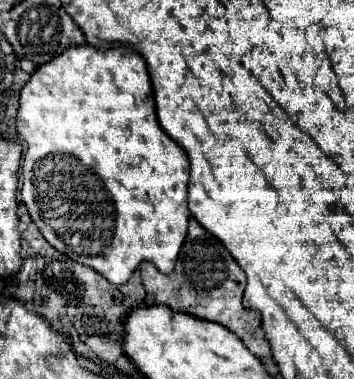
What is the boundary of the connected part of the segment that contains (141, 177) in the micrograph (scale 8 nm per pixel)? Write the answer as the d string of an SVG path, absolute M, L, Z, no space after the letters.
M92 45L68 47L56 59L40 65L30 75L30 81L24 85L24 89L20 93L20 109L18 109L18 117L16 117L16 129L22 135L22 139L28 143L28 151L26 151L24 165L22 165L22 187L20 187L22 203L28 207L32 221L36 223L36 227L40 229L44 239L54 249L58 249L60 253L66 253L66 257L70 257L76 263L82 263L86 267L92 267L94 271L100 271L102 277L106 277L110 283L116 283L116 285L126 283L142 261L154 263L158 267L158 271L162 271L162 273L172 273L178 253L180 253L180 247L188 233L190 211L188 211L188 203L186 203L186 191L188 191L190 165L188 165L188 157L184 155L182 147L176 141L172 141L158 123L148 69L146 69L144 59L134 49L128 49L124 45L112 47L112 49L102 49L102 51Z

